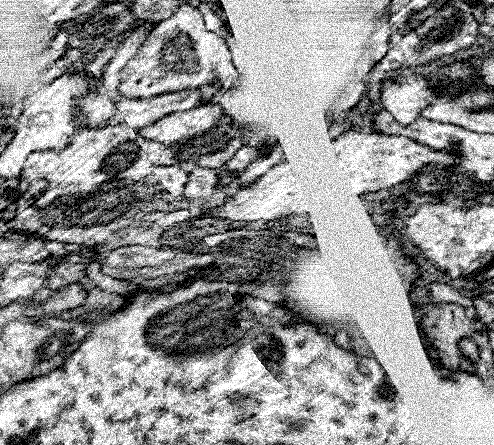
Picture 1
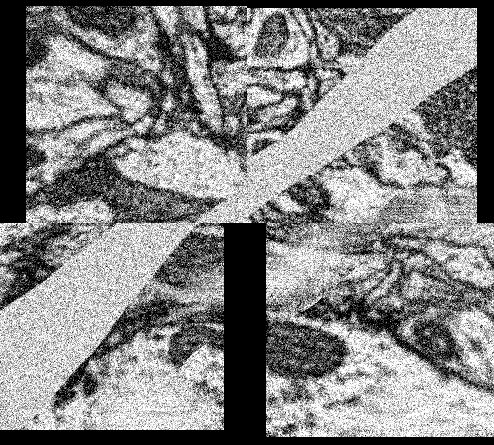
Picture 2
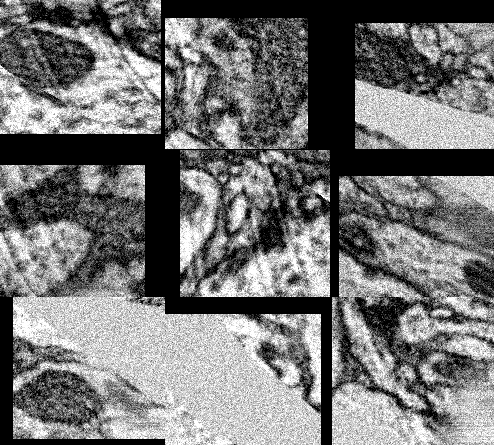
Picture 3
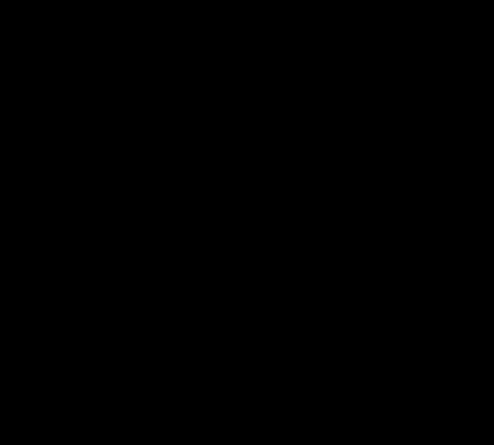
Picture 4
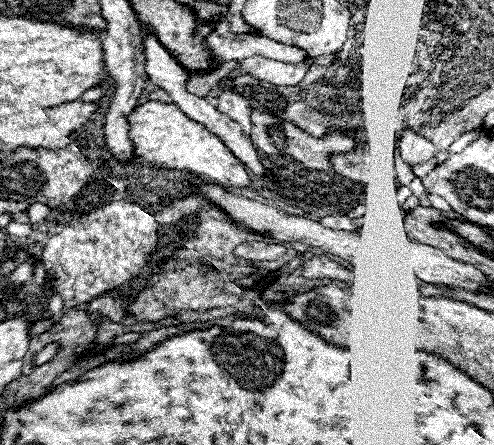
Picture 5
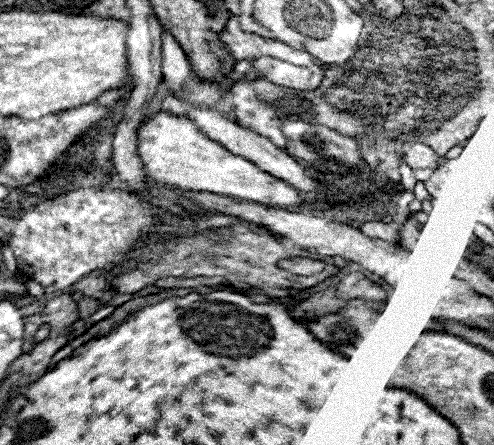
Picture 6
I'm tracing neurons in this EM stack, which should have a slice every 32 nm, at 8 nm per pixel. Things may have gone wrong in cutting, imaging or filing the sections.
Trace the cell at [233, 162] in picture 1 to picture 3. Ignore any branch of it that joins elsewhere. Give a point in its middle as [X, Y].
[406, 372]

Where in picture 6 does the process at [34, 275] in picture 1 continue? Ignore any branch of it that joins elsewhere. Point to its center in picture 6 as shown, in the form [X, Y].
[449, 298]

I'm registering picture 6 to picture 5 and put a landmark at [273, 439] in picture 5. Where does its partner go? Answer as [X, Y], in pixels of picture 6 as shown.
[240, 405]

